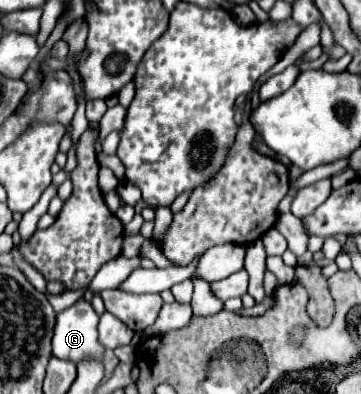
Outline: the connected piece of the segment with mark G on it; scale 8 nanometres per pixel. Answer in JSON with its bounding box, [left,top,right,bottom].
[52,298,104,364]

